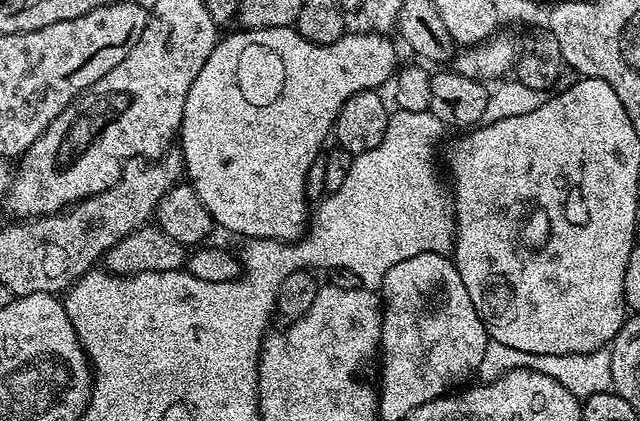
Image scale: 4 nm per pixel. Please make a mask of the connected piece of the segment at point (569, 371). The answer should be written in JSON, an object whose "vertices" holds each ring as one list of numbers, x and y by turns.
{"vertices":[[484,344,481,355,481,367,477,377,480,382,495,381,514,369,532,369,541,375,549,375,569,391,569,395,586,399,593,395,612,392,613,389,613,359,610,348,604,347,588,353,574,353,573,355,533,355,525,351,513,351,513,347]]}

